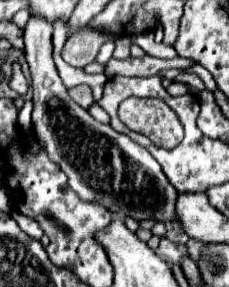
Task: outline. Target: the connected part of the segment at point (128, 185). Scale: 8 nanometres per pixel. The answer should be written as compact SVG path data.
M31 17L25 37L25 59L33 77L33 129L45 145L51 161L55 161L69 177L71 189L83 201L97 201L107 207L113 217L133 217L167 221L175 219L175 187L163 177L159 163L149 151L133 143L127 135L117 133L111 125L95 121L89 111L81 109L69 95L57 75L53 63L51 25L43 19Z

